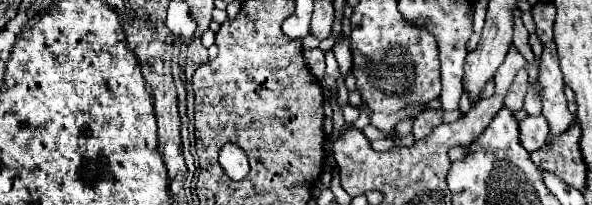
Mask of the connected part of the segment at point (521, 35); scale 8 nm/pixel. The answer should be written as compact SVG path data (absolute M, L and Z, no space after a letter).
M517 18L517 20L515 20L513 46L521 52L521 56L523 56L529 64L533 64L533 62L535 62L535 54L533 54L533 50L531 50L531 46L529 46L529 32L527 32L527 28L523 26L521 18Z

